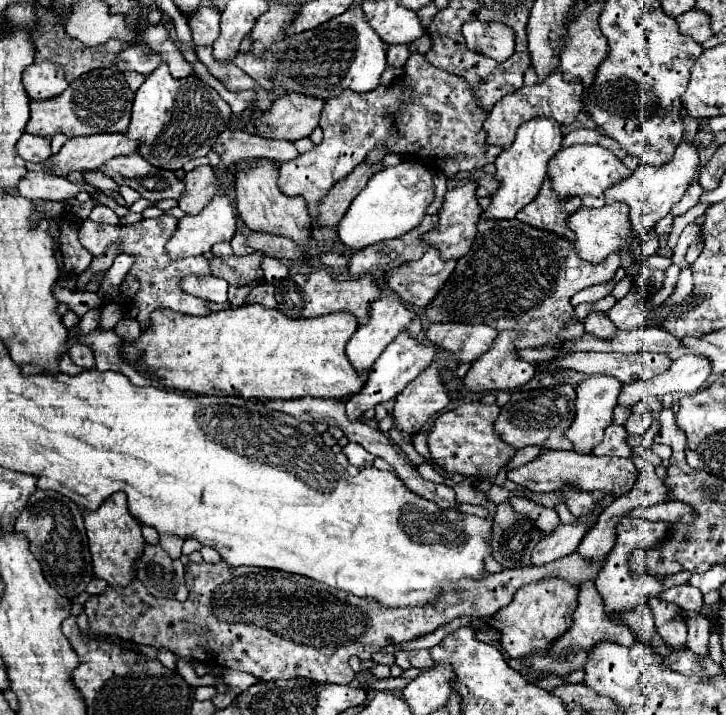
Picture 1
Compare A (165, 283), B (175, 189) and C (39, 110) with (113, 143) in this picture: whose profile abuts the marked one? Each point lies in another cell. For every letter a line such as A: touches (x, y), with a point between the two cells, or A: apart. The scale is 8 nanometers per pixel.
A: apart
B: touches (118, 157)
C: touches (97, 132)

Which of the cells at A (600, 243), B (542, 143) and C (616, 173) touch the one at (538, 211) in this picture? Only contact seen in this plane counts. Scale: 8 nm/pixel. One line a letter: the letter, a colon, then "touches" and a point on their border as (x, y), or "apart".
A: touches (567, 223)
B: touches (531, 200)
C: touches (563, 196)

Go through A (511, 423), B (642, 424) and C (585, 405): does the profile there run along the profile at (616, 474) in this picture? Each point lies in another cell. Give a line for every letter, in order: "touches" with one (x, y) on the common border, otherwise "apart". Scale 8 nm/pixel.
A: touches (562, 449)
B: apart
C: touches (580, 452)

